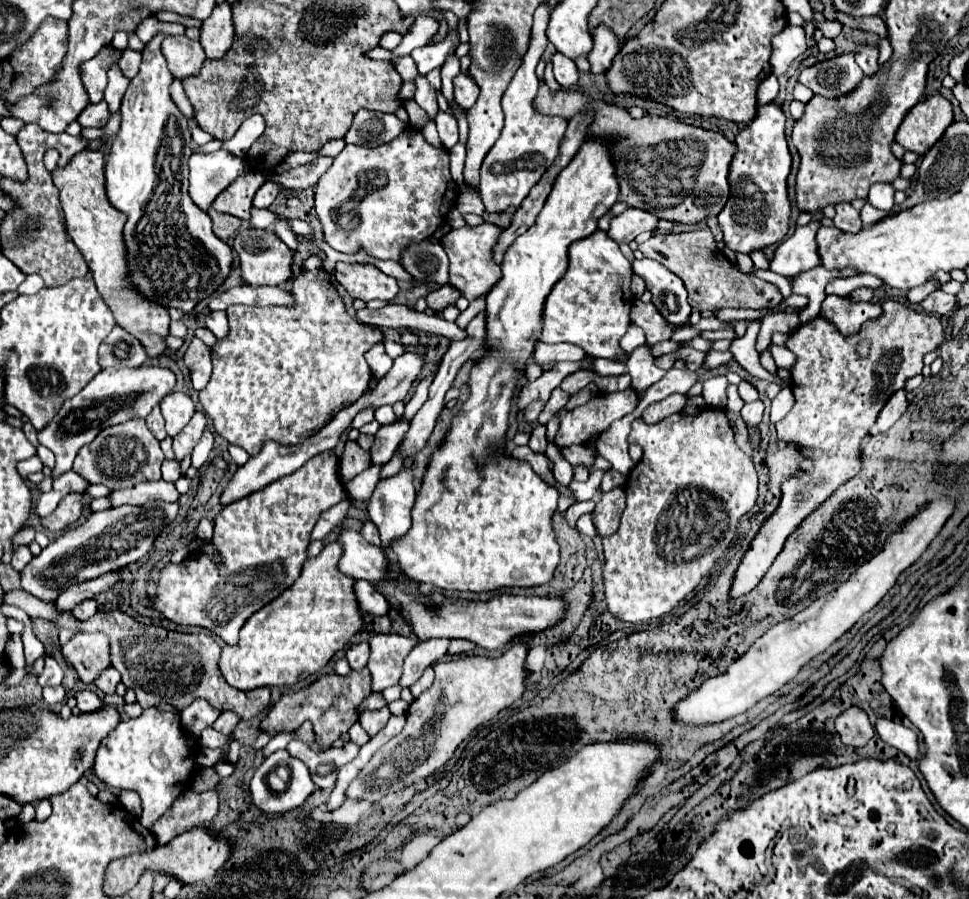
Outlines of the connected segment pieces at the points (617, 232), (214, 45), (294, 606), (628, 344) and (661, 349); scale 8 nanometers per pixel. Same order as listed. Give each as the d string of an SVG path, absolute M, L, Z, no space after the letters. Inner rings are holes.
M627 209L625 213L611 219L611 229L607 235L617 243L631 243L643 231L657 229L657 215L651 215L643 209Z
M221 3L213 9L211 17L201 25L201 47L207 59L221 59L233 45L233 21L231 21L231 7L229 3Z
M333 541L325 545L317 557L307 559L301 577L287 591L283 591L283 595L275 599L275 603L269 603L267 607L263 607L263 611L257 611L253 619L249 619L243 625L239 643L235 647L227 647L227 645L223 647L219 667L229 685L241 691L251 691L257 687L293 685L297 681L303 681L309 675L321 671L331 661L331 657L337 651L341 651L353 639L355 633L363 629L363 619L355 597L355 579L343 575L337 567L341 553L343 553L341 545Z
M635 323L629 325L629 331L620 340L620 346L624 350L634 350L646 343L646 336Z
M661 341L661 343L655 343L655 345L651 345L649 349L651 349L651 355L657 359L657 357L661 357L661 355L667 355L667 353L675 353L677 349L681 347L681 343L679 341Z

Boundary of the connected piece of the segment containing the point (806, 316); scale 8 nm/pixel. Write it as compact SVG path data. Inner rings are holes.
M817 265L813 267L811 271L803 271L803 275L797 275L791 279L793 283L793 293L799 293L799 295L805 295L809 297L809 305L799 313L801 317L801 323L807 323L811 319L815 319L821 311L821 303L825 299L825 285L835 279L835 277L853 277L857 275L855 269L847 267L847 269L825 269L823 265Z

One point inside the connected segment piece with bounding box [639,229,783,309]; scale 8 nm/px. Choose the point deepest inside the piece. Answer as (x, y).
(713, 282)

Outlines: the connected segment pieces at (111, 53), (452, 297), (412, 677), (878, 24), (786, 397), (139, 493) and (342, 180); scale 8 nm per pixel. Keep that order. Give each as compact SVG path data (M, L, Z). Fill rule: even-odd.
M105 45L93 59L83 61L79 65L79 75L83 79L83 87L89 95L89 103L99 103L103 99L103 91L107 85L107 71L121 59L123 51Z
M447 285L447 287L439 287L439 289L431 291L425 299L427 299L427 307L429 307L429 309L433 309L433 311L437 311L439 307L453 305L459 297L461 297L461 293L459 293L455 287Z
M449 639L419 641L405 659L403 675L401 675L399 685L403 689L409 689L423 675L423 671L429 665L435 665L437 661L441 661L441 657L447 653L447 647L449 647Z
M837 13L837 19L843 23L843 25L849 25L849 27L857 27L857 29L863 29L863 31L873 31L877 33L881 39L887 37L887 25L881 17L865 17L865 19L855 19L855 17L849 17L849 15L843 15L843 13Z
M781 389L779 395L771 403L771 423L781 421L795 404L795 398L792 389Z
M143 481L131 489L121 489L113 491L109 495L113 501L113 507L119 505L143 505L147 501L167 501L173 503L179 499L179 491L175 489L173 483L167 481Z
M405 127L397 139L379 147L345 145L315 189L315 211L323 225L325 241L333 249L341 253L365 249L377 259L393 261L399 261L399 255L403 249L407 249L407 245L431 237L455 203L457 187L449 173L449 153L429 145L423 133L415 127Z

